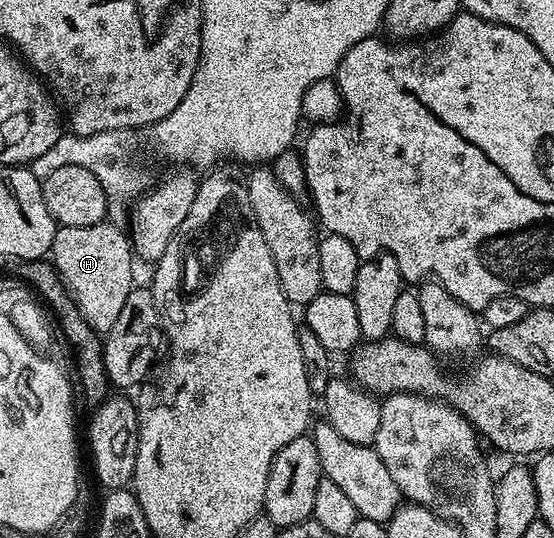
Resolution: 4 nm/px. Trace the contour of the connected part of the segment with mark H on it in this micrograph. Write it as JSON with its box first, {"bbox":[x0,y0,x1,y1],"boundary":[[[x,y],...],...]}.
{"bbox":[50,220,134,336],"boundary":[[[105,220],[86,228],[60,226],[54,236],[50,251],[50,261],[62,276],[66,288],[76,301],[77,308],[90,324],[90,328],[94,328],[96,333],[101,336],[108,334],[110,328],[114,328],[118,315],[122,312],[123,306],[126,305],[126,296],[130,296],[134,285],[134,279],[132,279],[134,251],[129,235],[125,231],[123,234],[118,227],[111,226],[110,223],[111,221]]]}

